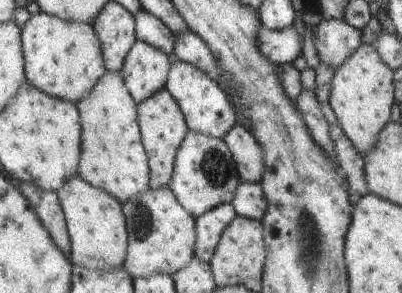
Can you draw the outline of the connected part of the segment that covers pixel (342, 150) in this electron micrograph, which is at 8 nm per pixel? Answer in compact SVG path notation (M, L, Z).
M338 122L330 124L329 136L333 139L335 157L344 172L348 186L357 191L361 197L371 194L365 180L364 158L349 142L349 138L345 136L345 132L341 130Z

